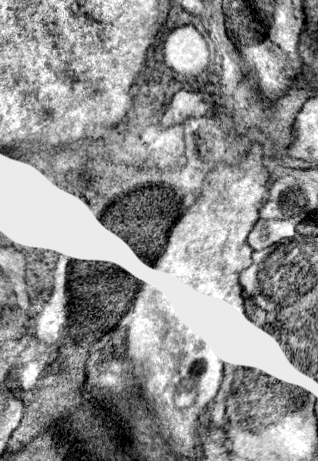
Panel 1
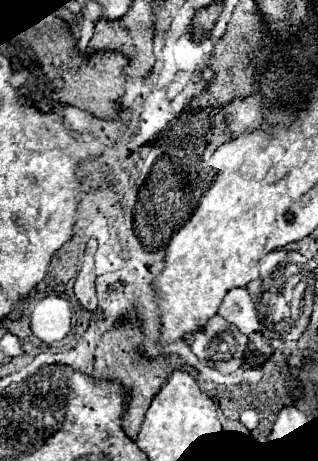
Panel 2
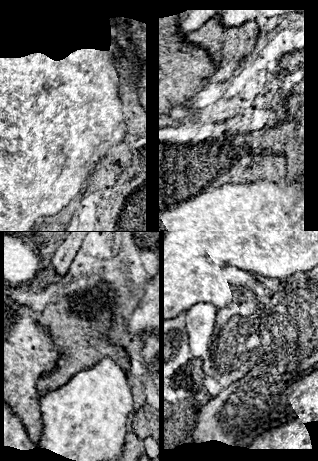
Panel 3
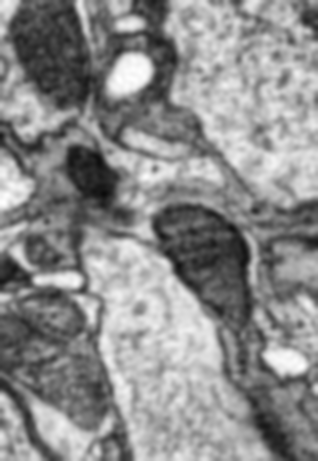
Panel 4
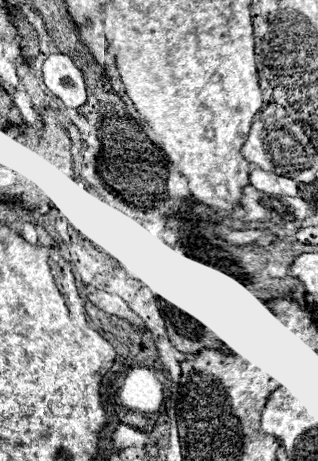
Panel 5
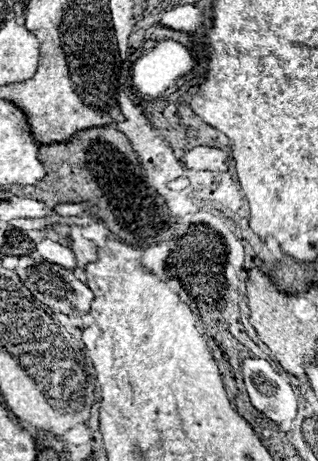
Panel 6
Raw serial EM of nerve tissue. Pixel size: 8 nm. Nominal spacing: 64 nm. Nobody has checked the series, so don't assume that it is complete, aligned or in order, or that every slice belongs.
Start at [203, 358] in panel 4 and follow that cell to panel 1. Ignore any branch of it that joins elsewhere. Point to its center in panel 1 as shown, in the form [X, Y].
[172, 342]

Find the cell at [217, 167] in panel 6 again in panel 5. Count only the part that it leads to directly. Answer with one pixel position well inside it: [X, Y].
[115, 304]

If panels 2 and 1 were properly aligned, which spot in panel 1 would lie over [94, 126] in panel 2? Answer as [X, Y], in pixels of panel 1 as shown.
[18, 267]

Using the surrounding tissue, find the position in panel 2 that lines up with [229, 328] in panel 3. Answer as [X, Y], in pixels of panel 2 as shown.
[265, 290]

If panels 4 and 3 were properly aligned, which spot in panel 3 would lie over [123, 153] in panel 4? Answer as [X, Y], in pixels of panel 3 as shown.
[79, 262]

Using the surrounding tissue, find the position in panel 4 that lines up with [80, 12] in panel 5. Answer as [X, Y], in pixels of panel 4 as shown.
[275, 435]

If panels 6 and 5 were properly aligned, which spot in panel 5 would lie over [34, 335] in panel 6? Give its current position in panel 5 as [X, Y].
[312, 91]

